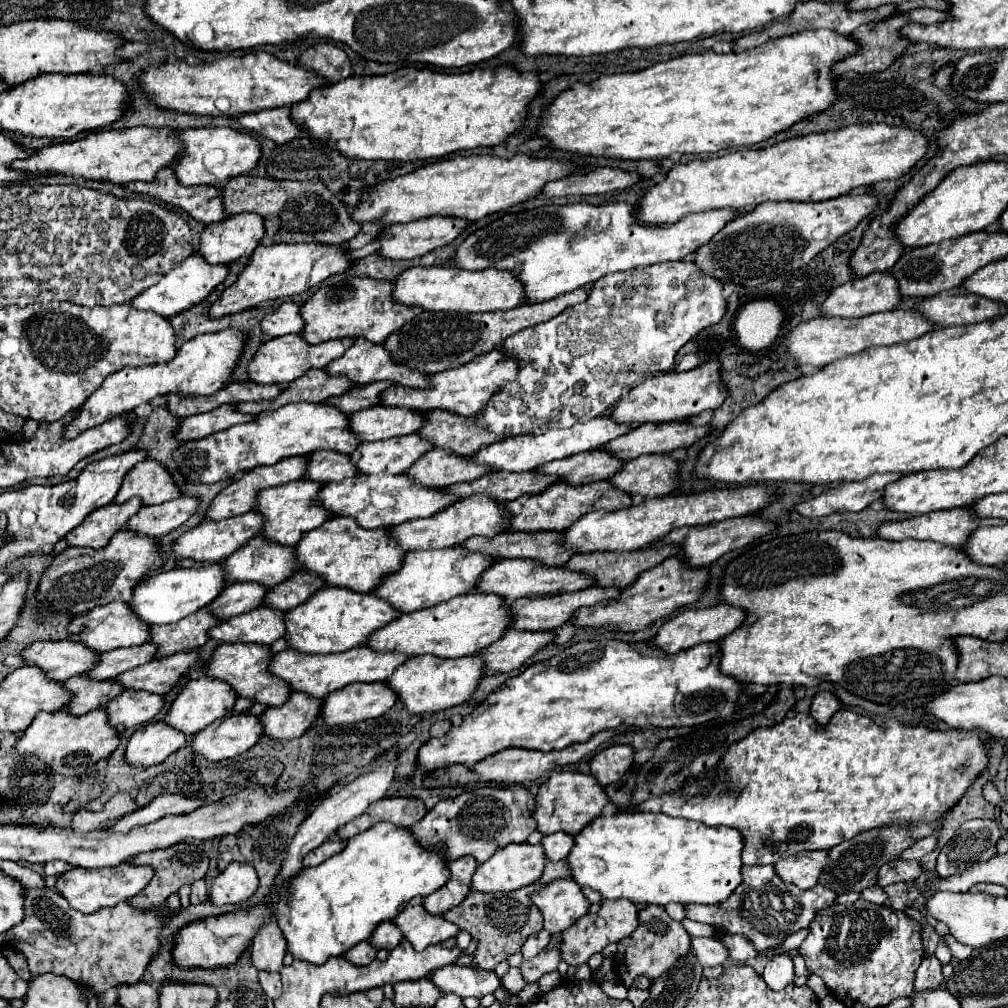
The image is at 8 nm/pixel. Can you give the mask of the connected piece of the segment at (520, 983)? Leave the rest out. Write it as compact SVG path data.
M510 968L510 970L508 970L508 974L502 978L502 986L504 986L504 988L508 988L510 992L518 994L518 992L520 992L520 990L526 986L526 982L524 982L524 978L522 978L520 970Z

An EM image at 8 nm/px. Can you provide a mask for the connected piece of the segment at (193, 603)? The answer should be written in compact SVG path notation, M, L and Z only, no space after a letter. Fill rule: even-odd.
M208 564L202 568L174 568L168 572L160 572L154 576L144 578L134 586L132 600L128 602L132 612L148 626L162 626L162 624L172 624L178 622L180 618L194 614L196 610L204 608L206 604L212 602L220 594L220 590L226 586L222 568L220 564ZM210 578L216 586L210 586Z

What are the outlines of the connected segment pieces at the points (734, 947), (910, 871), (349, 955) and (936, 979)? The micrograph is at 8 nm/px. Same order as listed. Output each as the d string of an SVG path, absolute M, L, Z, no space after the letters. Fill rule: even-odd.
M720 934L720 942L726 946L732 962L746 962L746 960L758 956L756 948L744 936L738 936L738 934L736 936Z
M896 858L894 862L886 862L884 866L880 866L876 886L886 888L886 886L898 884L898 882L910 882L910 880L916 880L920 876L920 872L922 872L922 866L918 860Z
M360 942L352 950L348 950L344 956L356 966L368 966L376 958L376 950L368 942Z
M926 956L920 964L920 968L916 970L916 982L914 982L914 990L932 990L938 988L944 982L942 976L942 964L936 956Z

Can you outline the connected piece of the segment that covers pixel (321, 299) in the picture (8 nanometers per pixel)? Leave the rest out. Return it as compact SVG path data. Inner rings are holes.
M346 278L338 284L320 284L318 290L302 304L300 316L304 320L304 328L300 336L310 344L320 344L326 340L340 338L368 338L374 344L382 344L390 332L396 332L410 322L420 308L396 304L390 298L392 282L388 280L372 280L372 278Z

